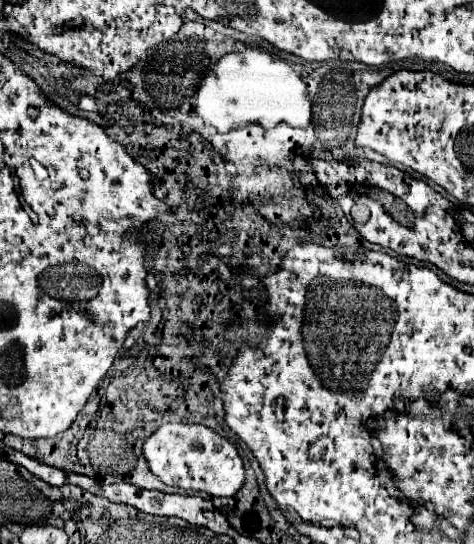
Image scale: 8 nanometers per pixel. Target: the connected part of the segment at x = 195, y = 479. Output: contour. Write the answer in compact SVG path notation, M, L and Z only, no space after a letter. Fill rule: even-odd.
M163 424L143 446L151 472L169 486L207 492L209 496L235 496L245 484L245 468L237 448L201 424Z

